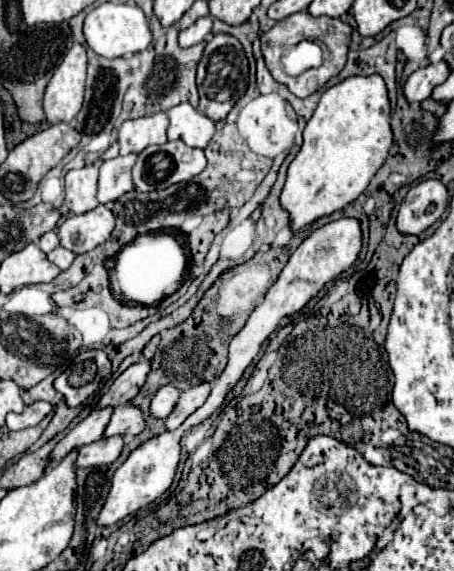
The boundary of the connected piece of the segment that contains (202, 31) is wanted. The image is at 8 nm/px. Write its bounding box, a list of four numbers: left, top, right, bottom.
[180,16,212,48]

